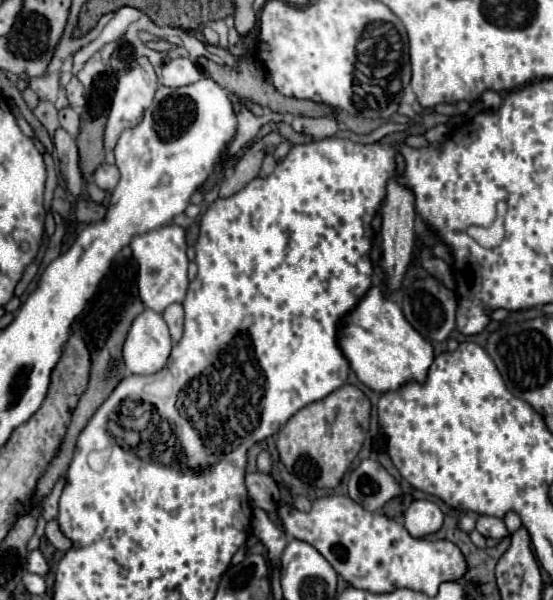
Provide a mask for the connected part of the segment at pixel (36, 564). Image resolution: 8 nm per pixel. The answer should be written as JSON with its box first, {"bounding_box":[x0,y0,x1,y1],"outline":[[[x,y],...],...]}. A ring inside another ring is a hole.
{"bounding_box":[27,550,51,578],"outline":[[[35,550],[35,552],[31,552],[29,558],[27,558],[27,570],[29,570],[29,572],[35,572],[35,574],[39,574],[39,576],[45,578],[45,576],[49,574],[51,566],[49,566],[49,562],[45,560],[45,556],[43,556],[39,550]]]}

